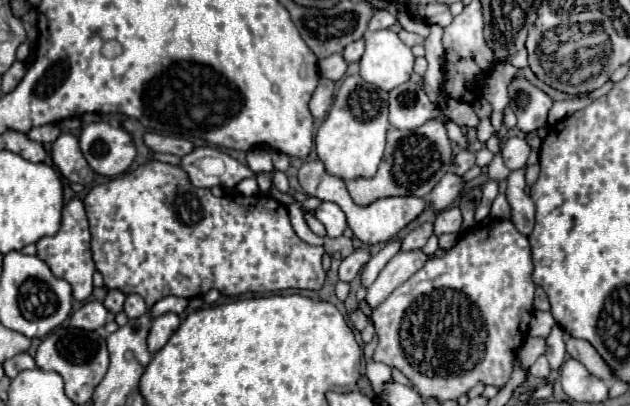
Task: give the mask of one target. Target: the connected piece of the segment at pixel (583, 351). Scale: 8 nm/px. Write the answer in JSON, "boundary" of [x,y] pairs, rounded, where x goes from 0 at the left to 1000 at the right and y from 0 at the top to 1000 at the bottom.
{"boundary":[[[905,830],[898,840],[898,865],[902,865],[902,874],[908,884],[921,889],[943,929],[949,929],[949,933],[971,933],[968,904],[959,894],[959,884],[946,869],[946,860],[933,840]]]}

